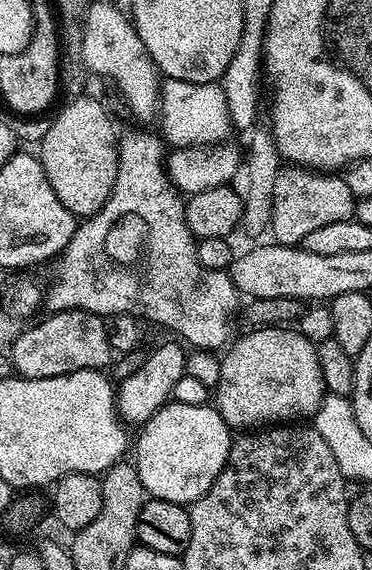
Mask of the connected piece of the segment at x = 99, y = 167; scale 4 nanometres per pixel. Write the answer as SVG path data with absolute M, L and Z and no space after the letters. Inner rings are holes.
M75 98L79 99L73 100L44 133L37 159L63 208L72 217L90 217L97 214L111 196L119 148L115 127L106 111L93 99Z

